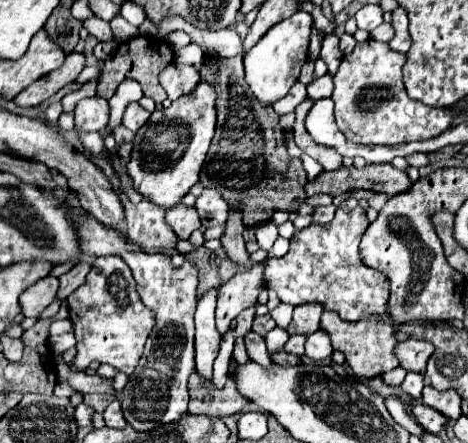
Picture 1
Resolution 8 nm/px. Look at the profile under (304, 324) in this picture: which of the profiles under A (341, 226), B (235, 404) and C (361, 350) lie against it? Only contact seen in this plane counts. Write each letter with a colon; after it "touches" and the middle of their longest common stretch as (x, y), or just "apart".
A: touches (312, 302)
B: apart
C: touches (320, 318)

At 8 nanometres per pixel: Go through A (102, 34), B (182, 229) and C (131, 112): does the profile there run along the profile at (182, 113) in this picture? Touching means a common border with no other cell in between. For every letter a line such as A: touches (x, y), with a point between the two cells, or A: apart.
A: apart
B: touches (173, 204)
C: touches (144, 124)

